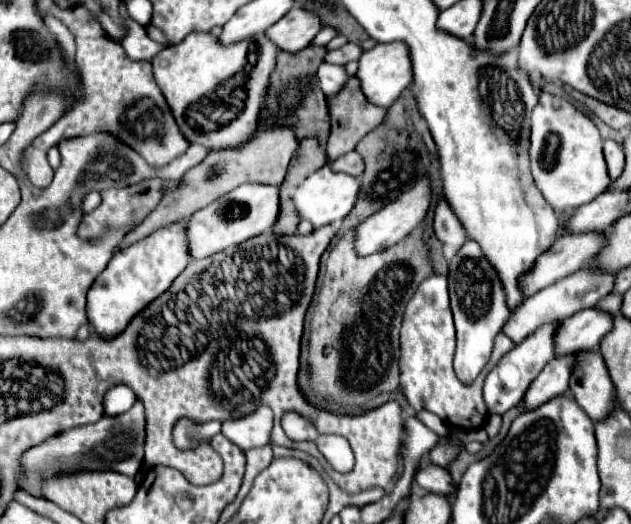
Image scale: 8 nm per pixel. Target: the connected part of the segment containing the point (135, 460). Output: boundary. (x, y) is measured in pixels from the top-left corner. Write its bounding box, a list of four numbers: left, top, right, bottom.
[18,401,144,497]

